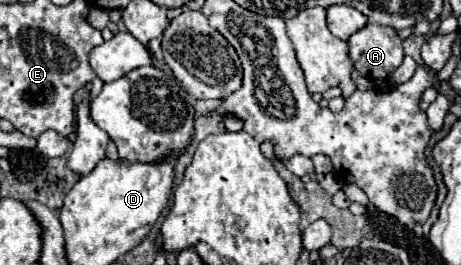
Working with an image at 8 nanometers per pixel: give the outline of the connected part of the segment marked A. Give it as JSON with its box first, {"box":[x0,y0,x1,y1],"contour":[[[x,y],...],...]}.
{"box":[348,24,404,80],"contour":[[[366,24],[348,40],[348,58],[368,80],[386,80],[404,60],[404,48],[398,32],[390,26]]]}

